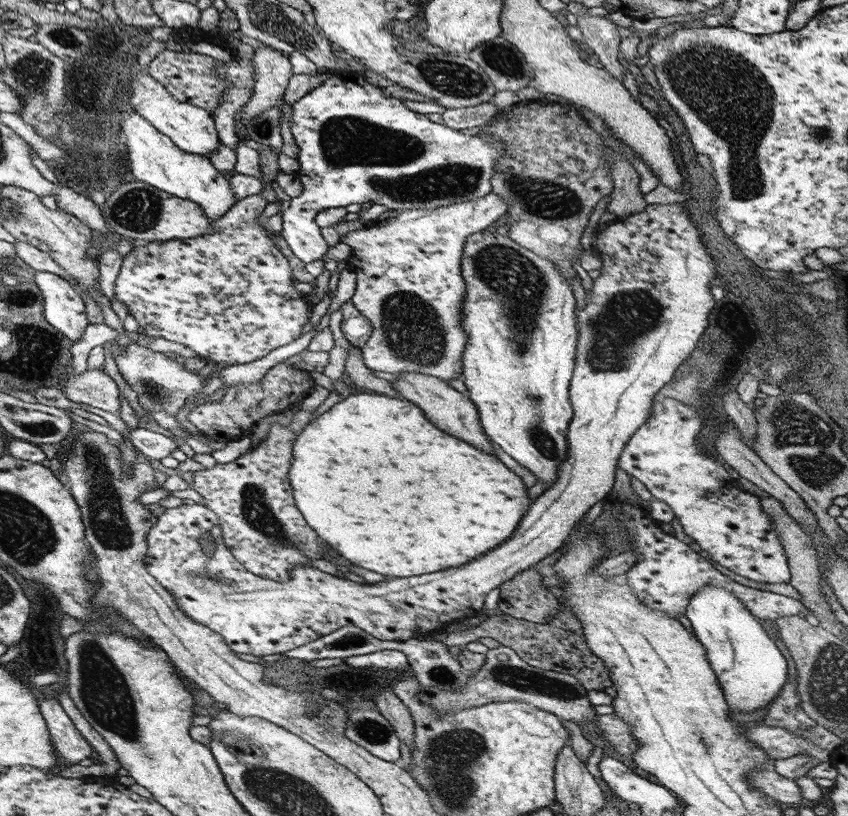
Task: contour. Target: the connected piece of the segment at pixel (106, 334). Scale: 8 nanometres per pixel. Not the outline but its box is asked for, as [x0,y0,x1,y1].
[70,324,117,373]

